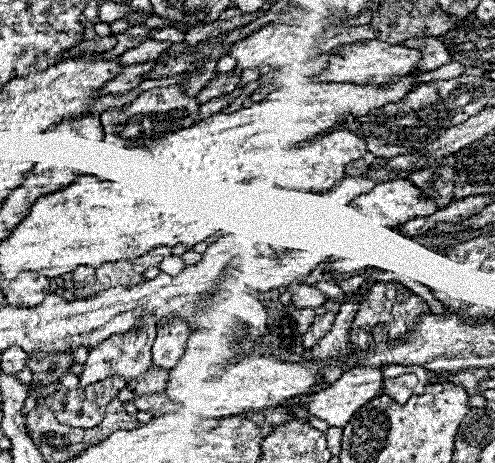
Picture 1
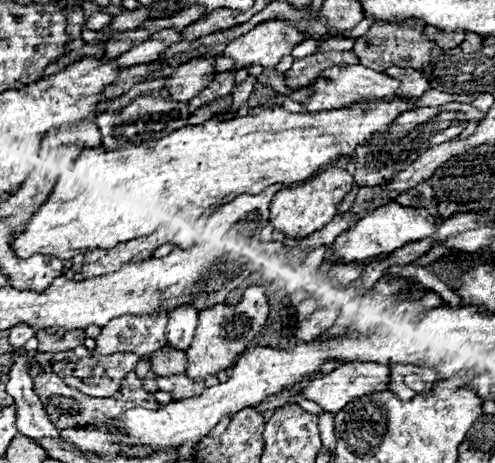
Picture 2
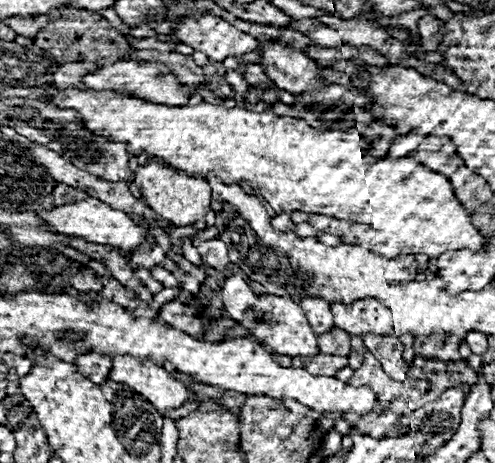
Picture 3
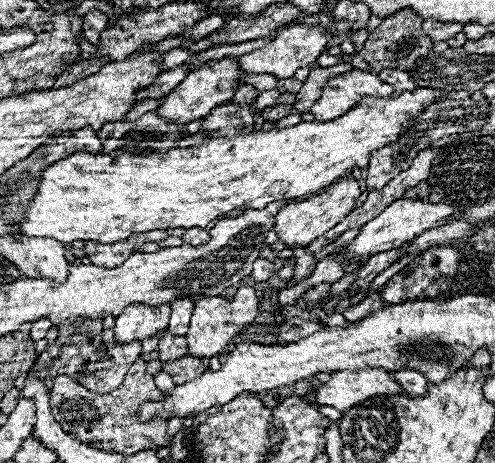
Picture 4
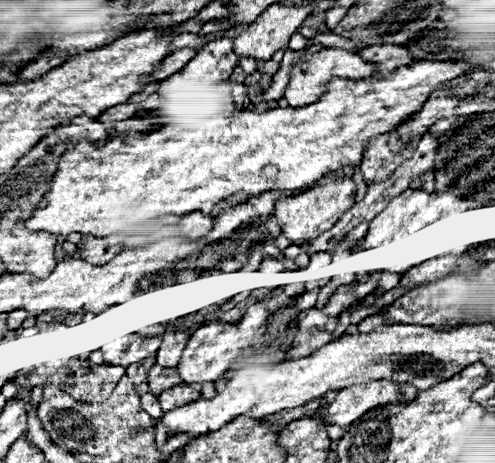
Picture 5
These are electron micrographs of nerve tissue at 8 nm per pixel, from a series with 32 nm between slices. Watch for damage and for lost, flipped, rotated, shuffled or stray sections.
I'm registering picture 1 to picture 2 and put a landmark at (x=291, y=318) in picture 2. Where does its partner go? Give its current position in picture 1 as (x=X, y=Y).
(x=291, y=327)

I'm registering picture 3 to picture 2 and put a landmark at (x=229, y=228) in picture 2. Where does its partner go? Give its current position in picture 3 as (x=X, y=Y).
(x=243, y=216)

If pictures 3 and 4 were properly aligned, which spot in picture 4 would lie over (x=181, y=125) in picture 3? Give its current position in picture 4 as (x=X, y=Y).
(x=323, y=141)

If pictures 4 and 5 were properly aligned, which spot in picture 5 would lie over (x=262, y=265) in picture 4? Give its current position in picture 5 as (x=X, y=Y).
(x=271, y=262)

